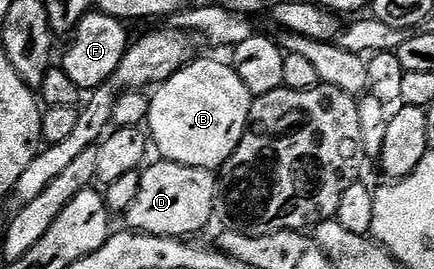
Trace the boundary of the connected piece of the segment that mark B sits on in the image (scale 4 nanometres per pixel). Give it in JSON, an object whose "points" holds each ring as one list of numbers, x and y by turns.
{"points":[[192,60,191,64,179,69,169,80,162,82,154,90,155,94,153,92,150,94,151,106,147,112,145,125,149,130,150,144,154,148,155,145,159,148,158,156,162,160,181,163,185,167,201,167,217,171,227,162,229,155,237,151,247,131,247,120,253,98,245,83,241,83,234,68,226,60,223,61]]}

